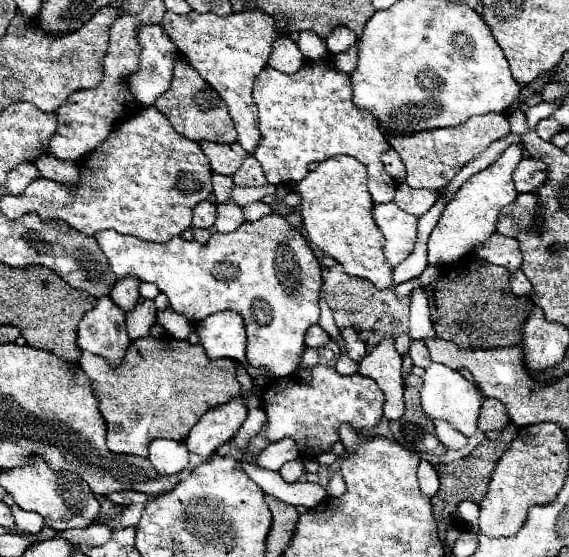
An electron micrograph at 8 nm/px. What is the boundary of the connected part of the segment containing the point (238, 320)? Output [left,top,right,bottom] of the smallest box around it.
[196,311,269,377]

